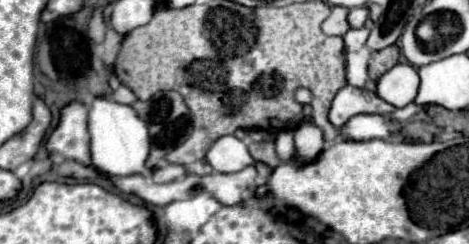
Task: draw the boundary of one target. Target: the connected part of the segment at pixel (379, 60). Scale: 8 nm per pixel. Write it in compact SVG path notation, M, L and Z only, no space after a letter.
M396 45L384 47L380 51L374 51L370 57L370 65L368 65L368 75L372 81L378 81L386 71L390 71L396 63L398 63L400 51Z

